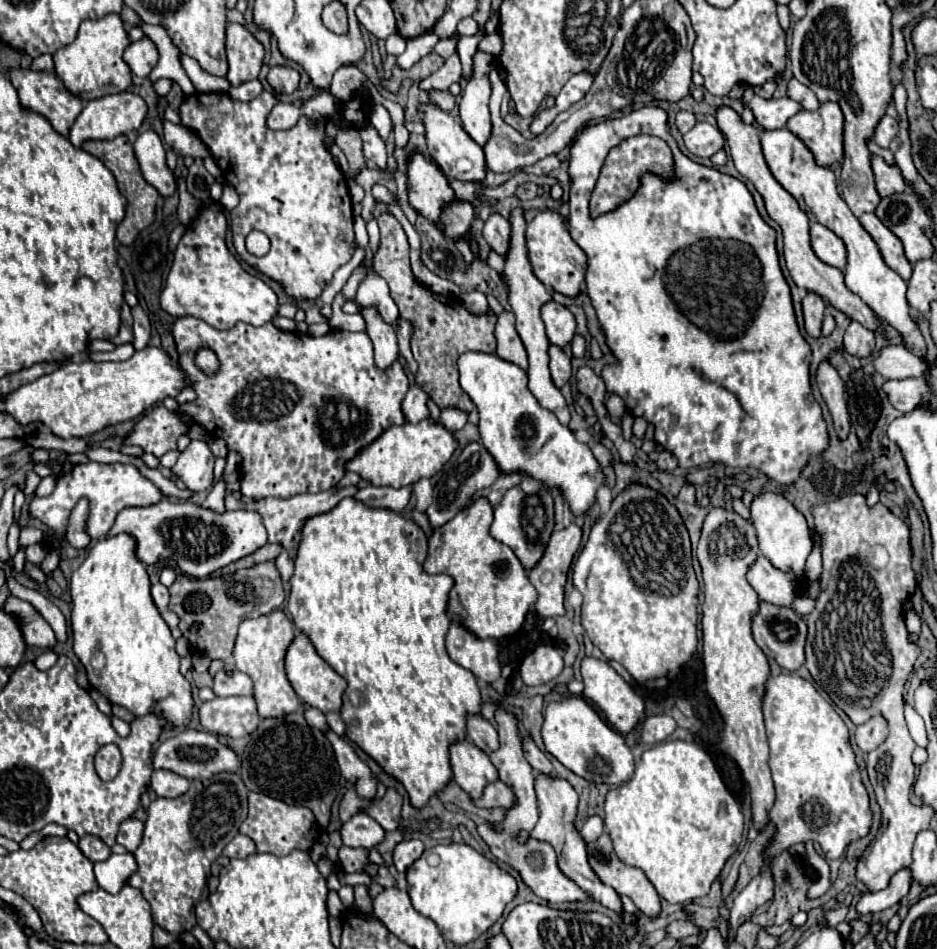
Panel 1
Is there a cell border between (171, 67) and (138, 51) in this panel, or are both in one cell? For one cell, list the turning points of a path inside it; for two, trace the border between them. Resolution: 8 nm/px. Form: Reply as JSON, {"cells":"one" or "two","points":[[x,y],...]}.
{"cells":"two","points":[[146,37],[149,37],[157,47],[157,50],[159,50],[159,62],[157,62],[153,71],[149,74],[149,78]]}

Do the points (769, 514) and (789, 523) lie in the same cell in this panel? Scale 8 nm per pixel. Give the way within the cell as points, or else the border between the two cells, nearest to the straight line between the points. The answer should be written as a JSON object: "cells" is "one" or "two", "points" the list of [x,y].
{"cells":"one","points":[[778,523]]}

